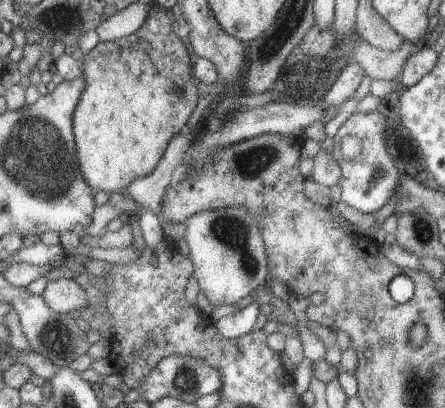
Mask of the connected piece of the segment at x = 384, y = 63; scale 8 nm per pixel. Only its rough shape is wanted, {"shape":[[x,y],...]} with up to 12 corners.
{"shape":[[359,37],[354,61],[373,80],[400,78],[422,45],[404,40],[396,51]]}

